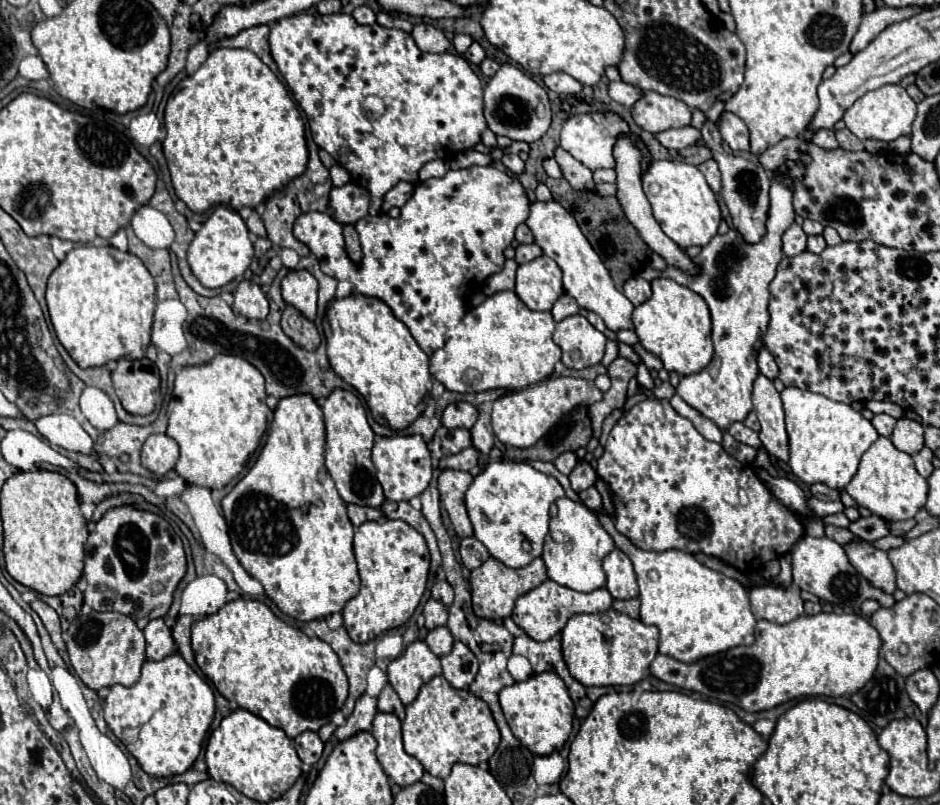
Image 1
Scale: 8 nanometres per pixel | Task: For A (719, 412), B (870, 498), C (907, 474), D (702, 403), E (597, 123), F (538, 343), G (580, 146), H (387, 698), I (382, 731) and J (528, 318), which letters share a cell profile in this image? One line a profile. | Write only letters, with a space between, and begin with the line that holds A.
A D
B C
E G
F J
H
I

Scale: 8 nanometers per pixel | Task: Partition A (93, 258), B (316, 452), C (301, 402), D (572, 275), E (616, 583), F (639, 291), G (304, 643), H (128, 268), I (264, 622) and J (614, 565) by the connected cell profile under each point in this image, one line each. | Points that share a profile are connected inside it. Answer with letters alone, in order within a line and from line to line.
A H
B C
D
E J
F
G I

